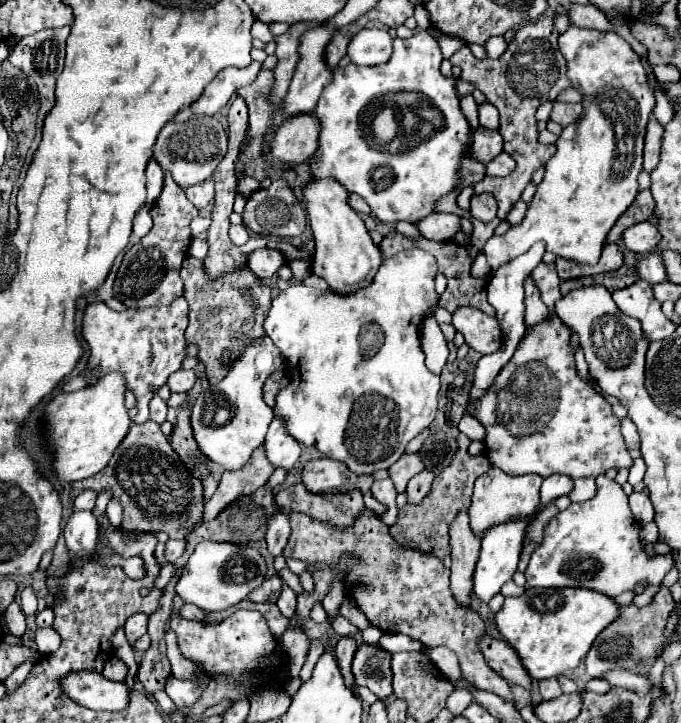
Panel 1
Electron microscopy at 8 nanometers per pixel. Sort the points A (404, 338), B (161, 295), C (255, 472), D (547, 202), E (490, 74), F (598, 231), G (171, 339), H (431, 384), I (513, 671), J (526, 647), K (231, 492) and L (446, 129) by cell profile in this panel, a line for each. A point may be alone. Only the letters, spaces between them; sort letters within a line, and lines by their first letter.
A H
B
C K
D F
E
G
I
J
L

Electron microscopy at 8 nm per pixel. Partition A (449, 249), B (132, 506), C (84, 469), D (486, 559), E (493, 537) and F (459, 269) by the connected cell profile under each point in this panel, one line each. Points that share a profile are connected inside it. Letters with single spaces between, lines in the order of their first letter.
A F
B
C
D E

